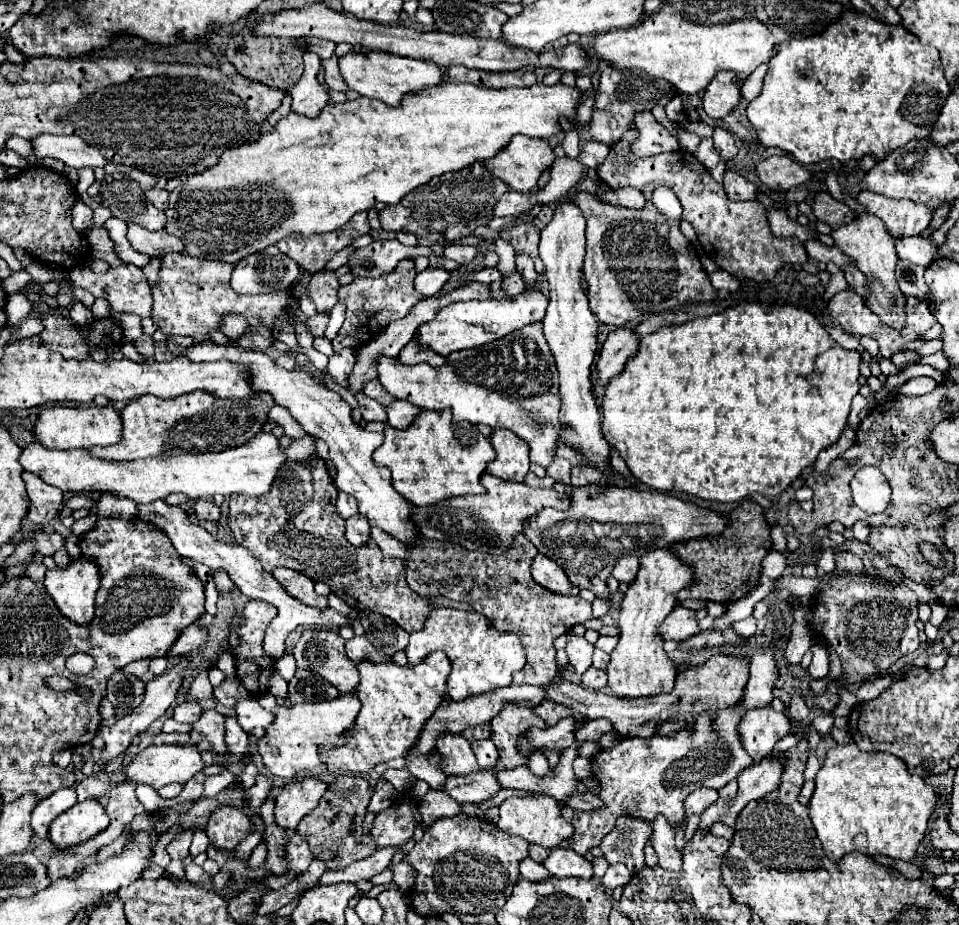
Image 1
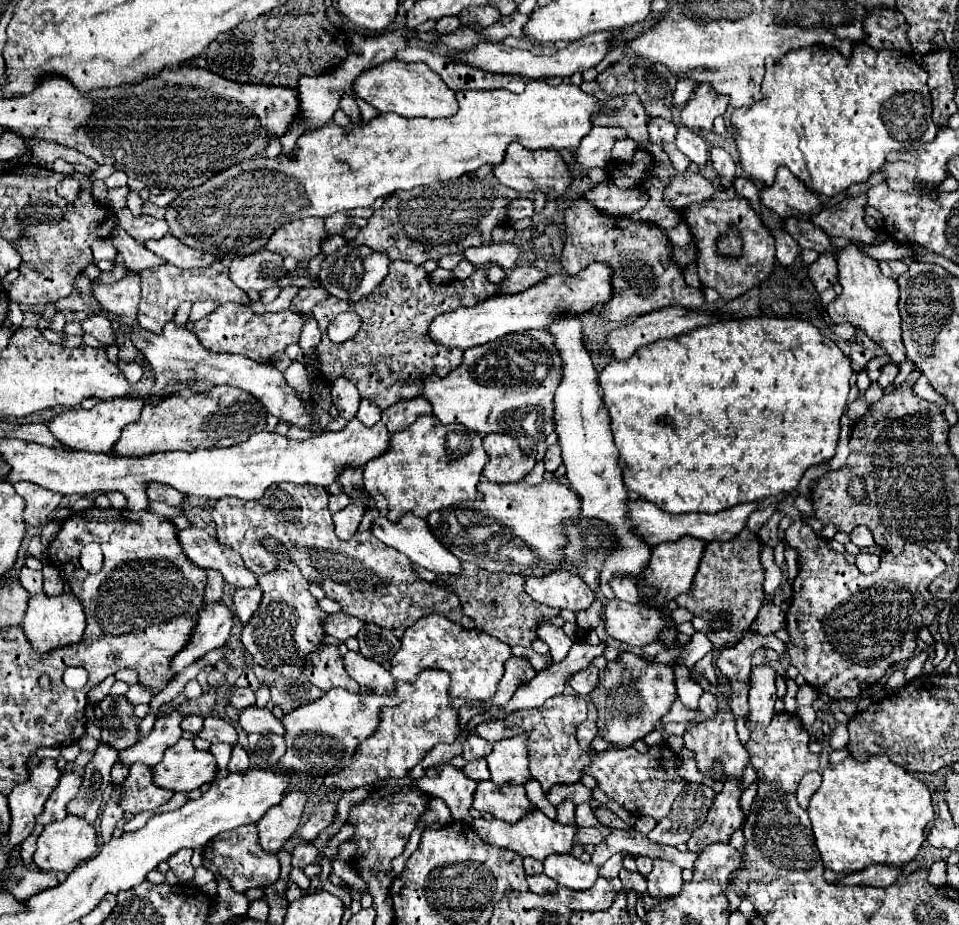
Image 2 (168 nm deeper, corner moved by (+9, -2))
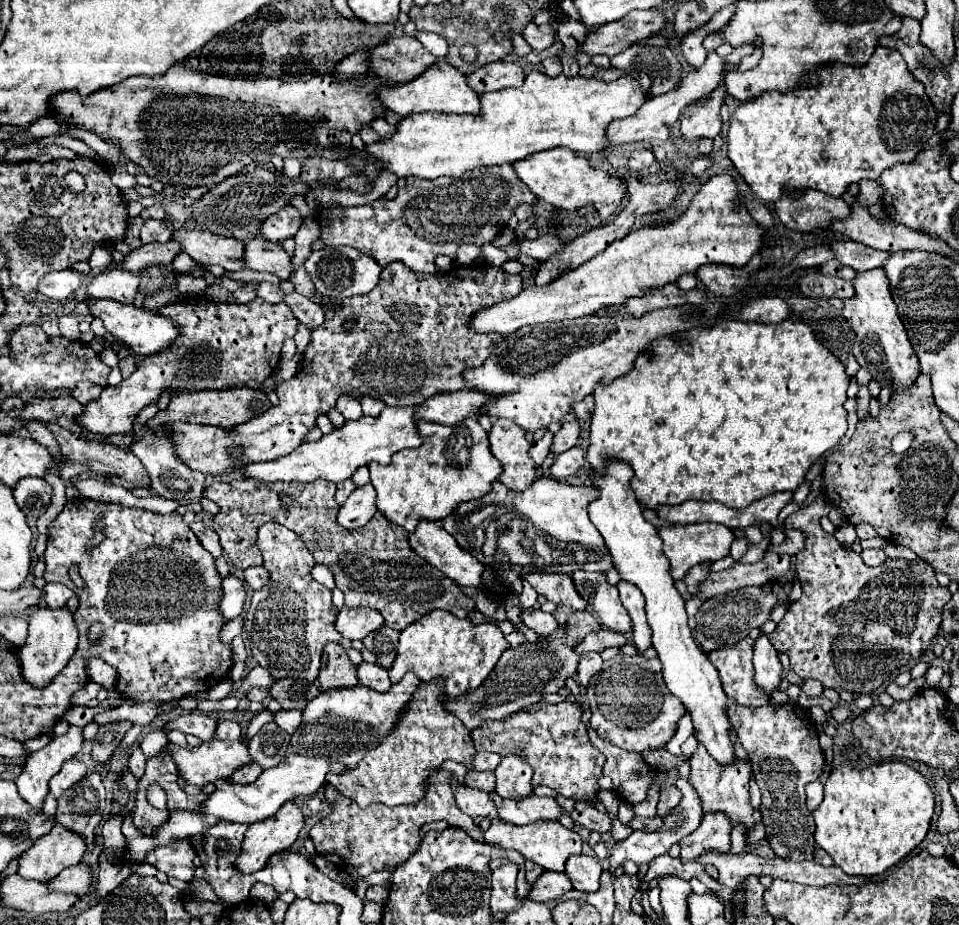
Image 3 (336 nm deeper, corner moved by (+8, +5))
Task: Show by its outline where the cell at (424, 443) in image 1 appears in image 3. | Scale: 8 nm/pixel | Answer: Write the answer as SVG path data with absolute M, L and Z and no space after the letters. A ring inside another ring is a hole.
M464 419L464 423L456 423L454 427L420 421L416 429L424 439L422 447L398 451L386 467L380 463L368 465L370 483L378 493L378 511L406 531L414 531L420 519L444 519L460 501L472 501L486 495L492 489L490 483L502 473L500 461L490 453L488 435L478 425L478 419Z

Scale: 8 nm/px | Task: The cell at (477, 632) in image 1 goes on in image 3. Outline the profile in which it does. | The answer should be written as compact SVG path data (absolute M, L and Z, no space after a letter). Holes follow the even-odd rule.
M430 611L424 619L410 623L400 633L400 645L396 659L390 667L392 683L400 681L406 673L418 675L422 681L432 681L434 677L446 679L446 693L450 697L460 697L468 689L480 687L484 679L492 673L500 655L508 649L502 631L494 623L472 625L468 619L458 619L448 611Z

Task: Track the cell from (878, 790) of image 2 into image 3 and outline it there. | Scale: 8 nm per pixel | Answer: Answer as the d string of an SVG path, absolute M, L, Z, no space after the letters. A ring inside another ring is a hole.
M902 761L874 763L866 769L834 767L824 783L824 801L812 813L816 821L816 845L822 847L834 863L848 875L880 875L904 859L926 837L934 815L934 793L922 773Z

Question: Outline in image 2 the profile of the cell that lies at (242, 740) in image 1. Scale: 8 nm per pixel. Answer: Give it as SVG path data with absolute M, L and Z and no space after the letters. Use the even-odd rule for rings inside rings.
M239 744L233 746L233 754L231 754L231 760L227 764L227 770L237 772L237 774L245 774L249 770L249 756Z

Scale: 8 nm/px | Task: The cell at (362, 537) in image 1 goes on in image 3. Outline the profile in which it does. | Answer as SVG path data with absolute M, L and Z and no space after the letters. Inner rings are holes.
M368 483L364 487L358 487L352 491L352 495L346 499L346 503L338 511L338 523L344 529L358 529L366 525L374 513L378 511L376 507L376 491Z

